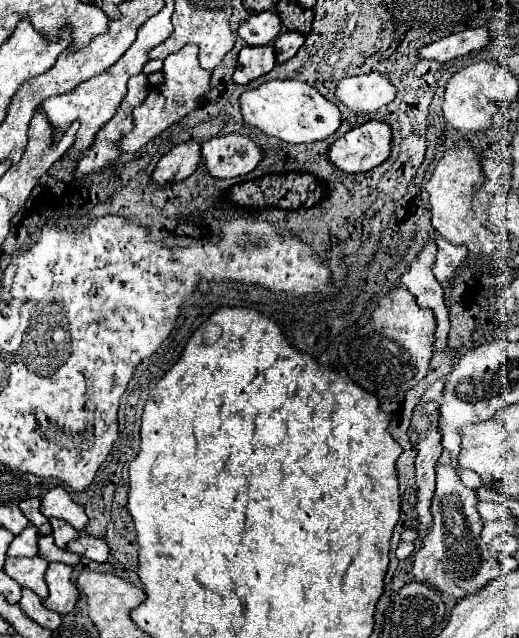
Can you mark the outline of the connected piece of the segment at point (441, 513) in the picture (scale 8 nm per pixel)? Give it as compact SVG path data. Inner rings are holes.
M448 450L442 452L440 462L442 464L436 466L436 492L430 506L434 520L428 536L422 540L422 546L414 556L412 572L418 582L434 586L444 596L464 598L466 594L474 594L484 588L492 578L500 576L502 568L500 562L490 556L488 546L480 538L482 518L476 510L476 492L460 482L454 466L446 466L450 464Z

